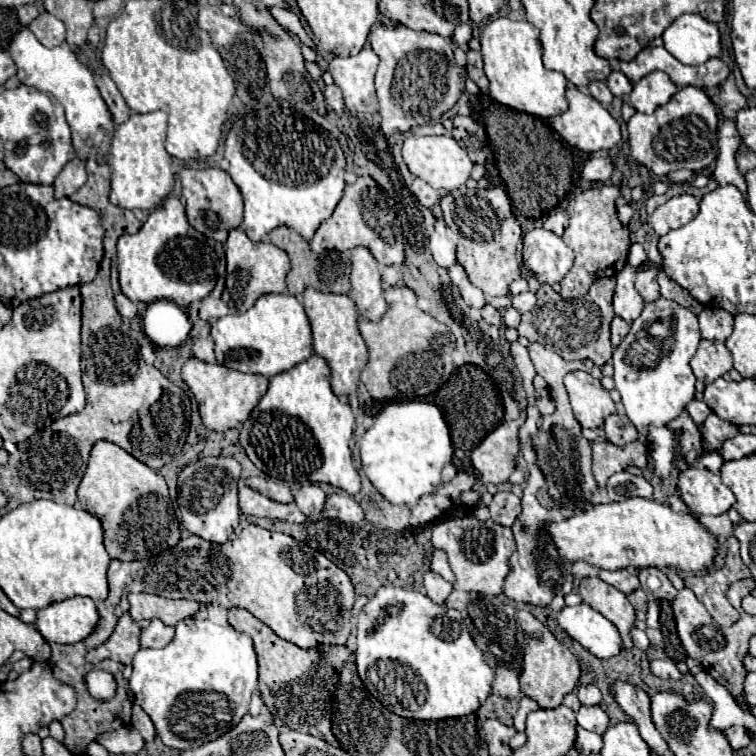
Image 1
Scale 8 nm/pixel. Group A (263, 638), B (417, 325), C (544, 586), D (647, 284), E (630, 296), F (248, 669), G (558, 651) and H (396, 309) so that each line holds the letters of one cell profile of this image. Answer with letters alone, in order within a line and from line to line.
A
B H
C
D
E
F
G

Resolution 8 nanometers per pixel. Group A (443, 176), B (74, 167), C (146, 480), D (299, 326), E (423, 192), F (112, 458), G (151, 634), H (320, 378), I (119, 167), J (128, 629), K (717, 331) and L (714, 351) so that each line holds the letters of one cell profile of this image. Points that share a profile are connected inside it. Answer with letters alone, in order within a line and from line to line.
A
B
C F
D
E
G
H
I
J
K
L

